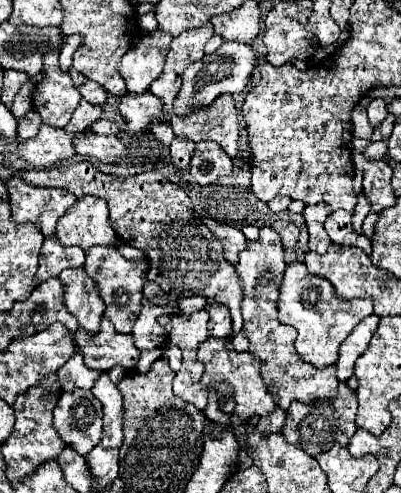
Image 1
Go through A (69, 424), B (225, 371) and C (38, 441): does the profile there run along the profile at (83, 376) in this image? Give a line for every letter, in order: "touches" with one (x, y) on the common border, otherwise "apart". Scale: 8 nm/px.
A: touches (78, 388)
B: apart
C: touches (59, 382)

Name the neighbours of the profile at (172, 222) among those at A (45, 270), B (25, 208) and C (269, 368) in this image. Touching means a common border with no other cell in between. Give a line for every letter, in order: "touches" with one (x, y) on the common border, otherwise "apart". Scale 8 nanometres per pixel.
A: apart
B: touches (46, 186)
C: touches (242, 296)

